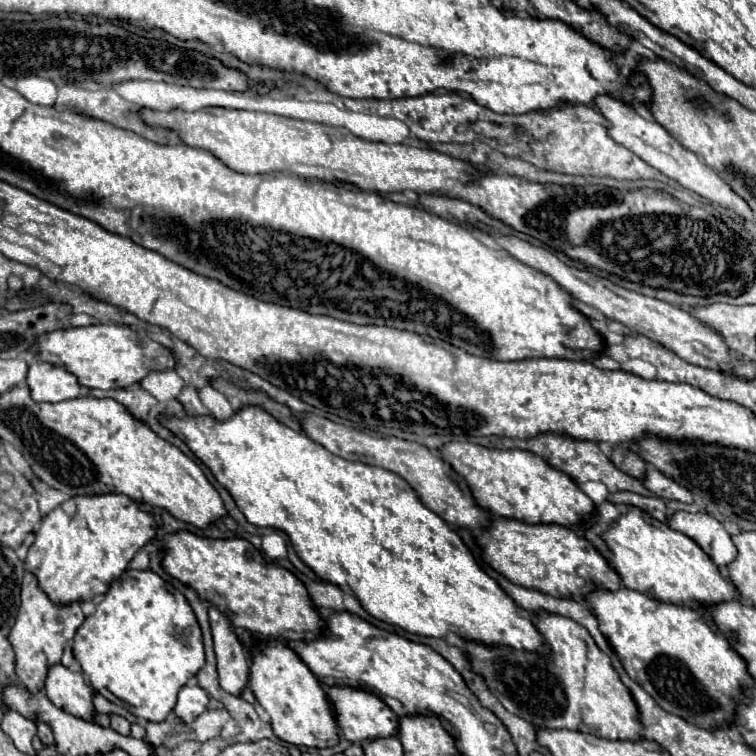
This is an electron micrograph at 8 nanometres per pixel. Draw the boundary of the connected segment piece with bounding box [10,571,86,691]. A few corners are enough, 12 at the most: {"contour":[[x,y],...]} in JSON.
{"contour":[[34,573],[10,631],[16,673],[44,689],[48,667],[84,621],[80,603],[56,603]]}

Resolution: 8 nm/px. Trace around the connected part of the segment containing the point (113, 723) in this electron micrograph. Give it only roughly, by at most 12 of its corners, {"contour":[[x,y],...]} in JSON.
{"contour":[[110,715],[110,727],[130,735],[130,723],[120,715]]}

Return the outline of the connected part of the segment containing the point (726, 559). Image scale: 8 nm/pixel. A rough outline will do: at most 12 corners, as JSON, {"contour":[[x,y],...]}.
{"contour":[[676,511],[668,525],[718,565],[736,557],[724,525],[708,513]]}

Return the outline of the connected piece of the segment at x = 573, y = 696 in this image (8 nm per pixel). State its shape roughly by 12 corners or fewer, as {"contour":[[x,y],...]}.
{"contour":[[568,617],[550,655],[466,643],[500,703],[538,729],[640,741],[638,705]]}

